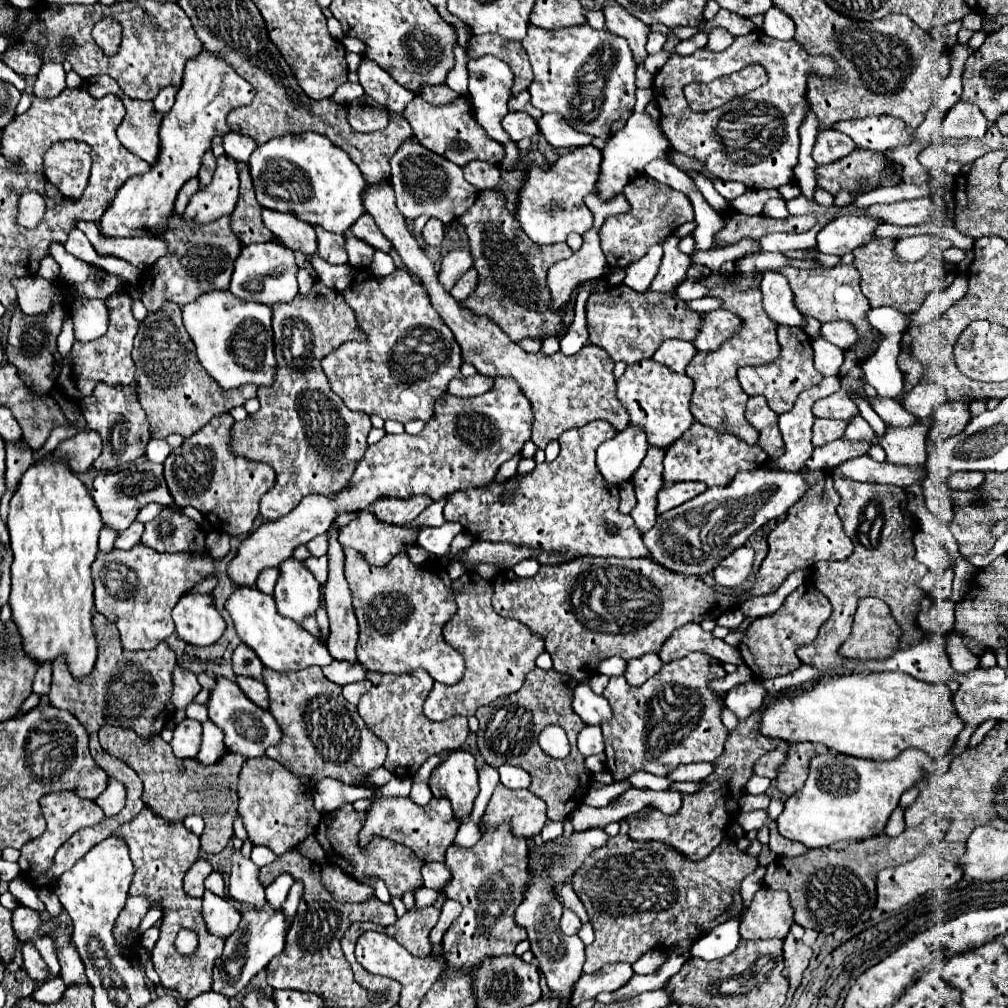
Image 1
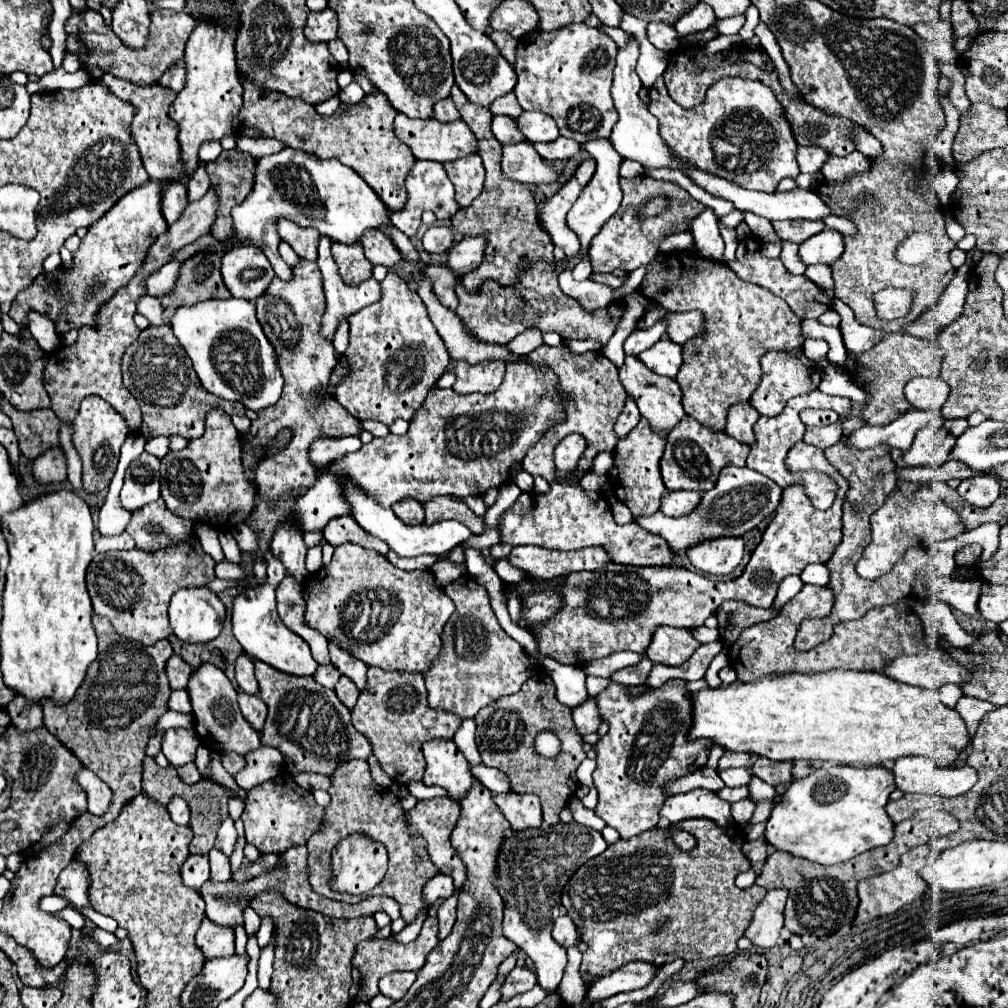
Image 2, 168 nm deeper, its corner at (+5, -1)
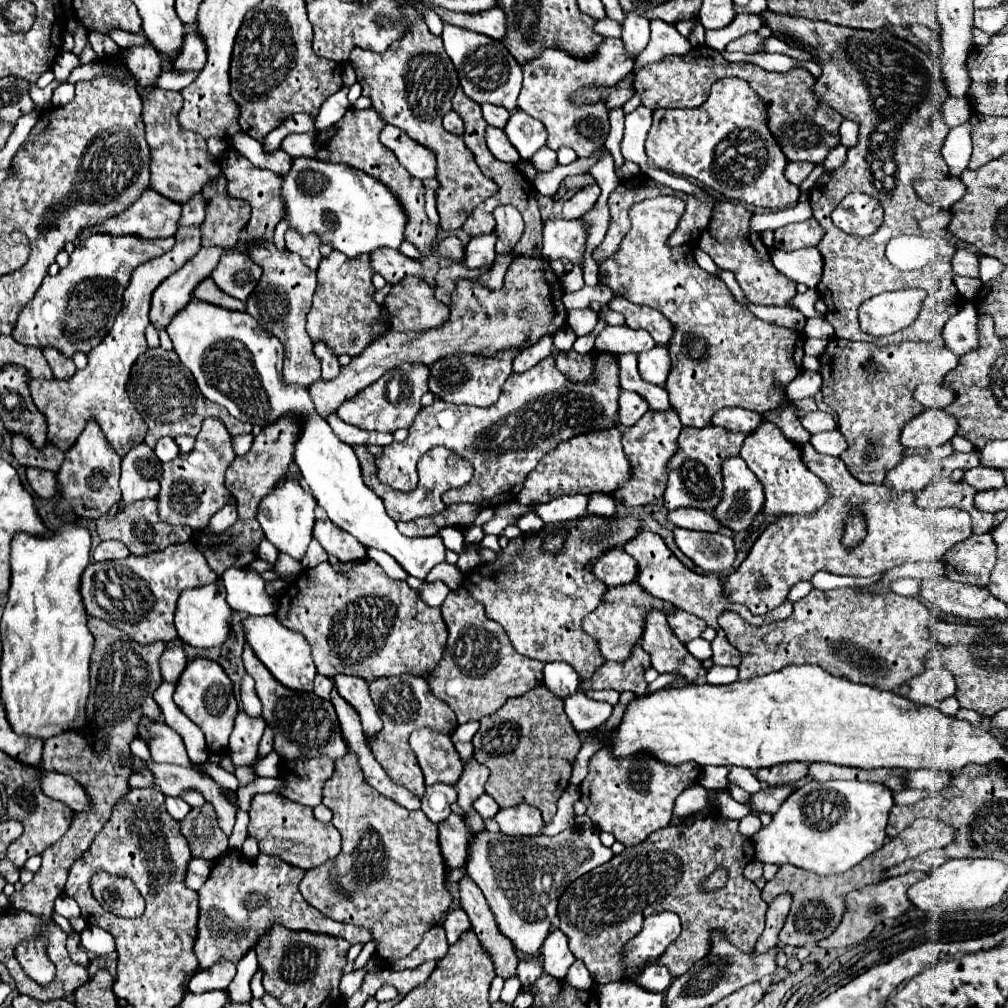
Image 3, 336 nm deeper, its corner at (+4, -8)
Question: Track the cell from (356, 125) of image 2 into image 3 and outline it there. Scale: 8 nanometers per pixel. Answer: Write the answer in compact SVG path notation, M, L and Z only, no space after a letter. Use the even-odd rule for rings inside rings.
M350 108L330 130L316 134L314 146L320 152L320 148L324 148L328 152L328 162L344 162L352 168L358 168L362 172L366 172L368 176L380 180L400 202L400 206L406 212L406 228L404 228L404 236L414 242L420 252L424 254L424 250L432 248L432 244L436 242L436 234L438 234L438 226L432 224L424 212L424 184L420 178L414 178L394 156L394 152L390 148L384 148L384 144L380 142L380 132L386 126L384 120L380 120L380 114L374 108L366 108L366 110L356 110Z

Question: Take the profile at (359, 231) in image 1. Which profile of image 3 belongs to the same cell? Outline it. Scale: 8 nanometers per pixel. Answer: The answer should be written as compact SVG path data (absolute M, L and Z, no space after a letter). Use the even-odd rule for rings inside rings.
M378 248L370 254L370 264L374 272L382 274L390 284L400 282L406 276L424 276L420 262L404 256L398 250L392 248Z

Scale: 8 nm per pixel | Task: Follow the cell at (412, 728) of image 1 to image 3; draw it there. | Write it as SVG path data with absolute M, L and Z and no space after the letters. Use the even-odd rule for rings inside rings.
M388 676L388 678L374 680L374 682L370 682L370 696L376 704L378 716L384 722L384 728L376 736L366 738L370 752L374 754L374 758L380 762L384 772L396 784L408 788L412 794L422 798L426 784L424 784L422 770L416 762L416 754L412 752L408 738L414 730L420 730L420 728L432 728L434 732L452 736L452 732L458 728L452 708L448 708L448 704L444 704L442 700L436 700L432 696L426 680L420 676Z

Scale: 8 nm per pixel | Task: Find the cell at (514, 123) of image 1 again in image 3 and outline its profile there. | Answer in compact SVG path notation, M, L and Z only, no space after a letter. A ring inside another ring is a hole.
M488 126L486 128L486 144L490 148L490 152L502 160L502 162L510 162L510 164L516 164L516 160L520 160L520 154L516 152L516 148L510 144L508 136L504 134L502 128L494 128L494 126Z

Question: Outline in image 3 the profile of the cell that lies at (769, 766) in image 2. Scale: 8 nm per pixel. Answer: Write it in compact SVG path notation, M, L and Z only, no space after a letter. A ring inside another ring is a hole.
M780 764L772 768L758 770L758 780L762 786L784 786L784 784L796 784L800 778L804 778L808 772L808 764Z

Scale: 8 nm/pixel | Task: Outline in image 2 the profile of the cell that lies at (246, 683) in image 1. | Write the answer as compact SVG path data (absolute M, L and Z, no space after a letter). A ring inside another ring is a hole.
M239 691L239 709L243 717L251 723L251 727L261 733L265 717L267 717L267 705L263 703L263 699L259 695L247 695Z

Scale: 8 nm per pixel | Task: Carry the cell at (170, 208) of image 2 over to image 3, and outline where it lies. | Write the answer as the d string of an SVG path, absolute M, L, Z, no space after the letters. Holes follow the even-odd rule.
M148 188L148 190L146 190L146 192L144 192L144 194L142 194L130 208L126 208L122 214L118 214L118 216L106 220L104 224L96 224L96 228L88 228L88 232L84 232L84 236L80 236L80 238L86 238L86 236L90 236L90 234L94 234L94 232L108 232L108 234L136 234L136 236L144 236L144 238L166 238L166 236L174 236L176 230L178 230L180 212L182 212L182 206L180 206L178 202L168 200L168 198L164 198L162 194L158 194L158 192L154 192L152 188Z

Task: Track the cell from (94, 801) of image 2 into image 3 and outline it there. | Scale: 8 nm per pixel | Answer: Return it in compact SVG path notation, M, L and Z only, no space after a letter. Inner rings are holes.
M44 772L42 788L44 794L68 804L76 812L86 812L88 808L92 808L92 800L88 798L88 792L84 792L84 786L78 784L72 776L60 772Z

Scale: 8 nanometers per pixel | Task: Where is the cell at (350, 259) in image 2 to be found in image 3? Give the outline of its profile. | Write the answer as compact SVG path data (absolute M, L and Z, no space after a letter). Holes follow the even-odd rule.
M336 250L330 256L322 258L318 268L318 288L314 292L314 302L308 312L308 334L312 340L324 340L334 352L358 356L364 346L368 346L374 336L368 332L372 320L380 314L380 306L372 300L372 276L370 256L360 254L358 258L348 258Z

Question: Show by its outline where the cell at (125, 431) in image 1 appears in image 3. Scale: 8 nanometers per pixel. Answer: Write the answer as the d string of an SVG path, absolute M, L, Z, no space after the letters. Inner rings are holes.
M88 420L86 428L74 442L74 446L66 452L66 460L60 466L58 482L60 482L60 494L64 502L60 502L62 508L74 508L74 514L80 518L100 518L106 514L116 502L122 500L120 488L118 488L118 476L120 476L120 456L110 446L108 438L100 430L96 420ZM84 508L86 512L78 512Z

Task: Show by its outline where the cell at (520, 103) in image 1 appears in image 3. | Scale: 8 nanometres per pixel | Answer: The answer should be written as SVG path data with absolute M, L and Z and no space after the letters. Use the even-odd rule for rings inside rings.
M482 104L482 114L484 114L484 120L496 128L504 128L510 118L510 110L506 110L504 106L492 106L492 104Z

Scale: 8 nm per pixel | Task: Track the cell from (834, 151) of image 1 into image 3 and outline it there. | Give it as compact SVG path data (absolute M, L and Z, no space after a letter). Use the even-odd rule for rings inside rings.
M790 162L788 168L786 168L786 176L792 184L800 184L810 172L814 170L814 164L808 164L808 162Z

